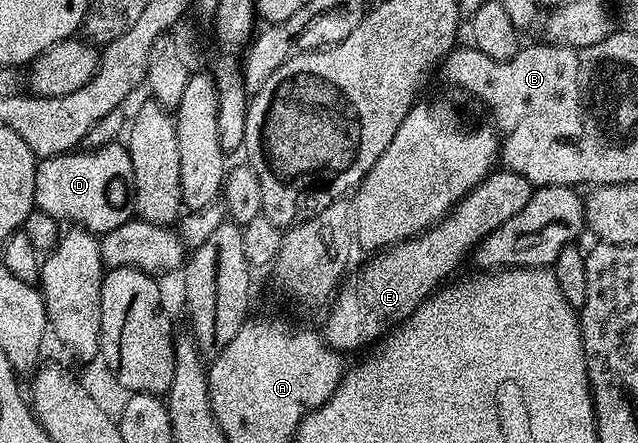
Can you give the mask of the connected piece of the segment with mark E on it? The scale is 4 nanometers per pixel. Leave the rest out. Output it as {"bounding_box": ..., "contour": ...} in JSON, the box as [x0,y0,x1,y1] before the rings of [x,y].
{"bounding_box":[324,170,532,354],"contour":[[[495,170],[482,183],[473,188],[464,199],[459,200],[458,205],[452,208],[439,224],[432,225],[426,231],[413,236],[411,240],[402,240],[399,244],[373,253],[369,257],[370,261],[359,272],[351,271],[345,277],[341,287],[337,289],[328,308],[330,313],[326,316],[326,328],[324,327],[326,345],[335,352],[349,354],[349,352],[356,351],[357,348],[364,347],[365,344],[373,345],[381,341],[387,333],[405,322],[439,285],[451,279],[449,276],[461,266],[462,259],[465,256],[467,259],[485,236],[492,234],[500,226],[504,226],[508,218],[520,214],[520,210],[528,206],[531,191],[532,186],[528,178],[509,170]]]}

